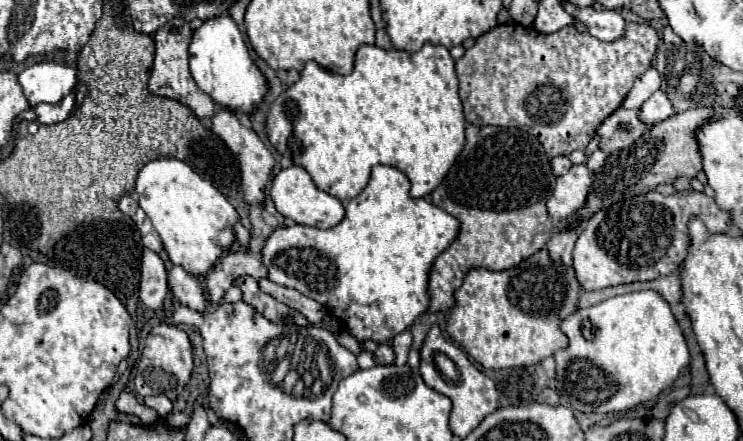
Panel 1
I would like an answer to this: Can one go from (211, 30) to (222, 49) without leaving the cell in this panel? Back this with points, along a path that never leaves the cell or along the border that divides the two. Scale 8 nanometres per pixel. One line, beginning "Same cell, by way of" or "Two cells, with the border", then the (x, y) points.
Same cell, by way of (214, 40)

